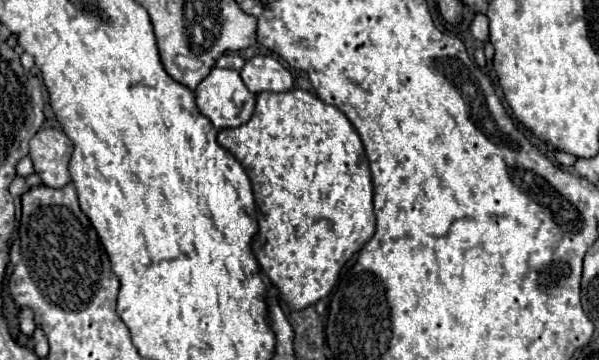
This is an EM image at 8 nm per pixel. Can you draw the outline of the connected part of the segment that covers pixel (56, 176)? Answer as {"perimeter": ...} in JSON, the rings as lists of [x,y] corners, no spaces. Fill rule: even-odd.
{"perimeter":[[[45,128],[31,138],[31,160],[35,172],[41,176],[45,186],[61,188],[71,182],[69,158],[73,154],[73,142],[63,130]]]}

